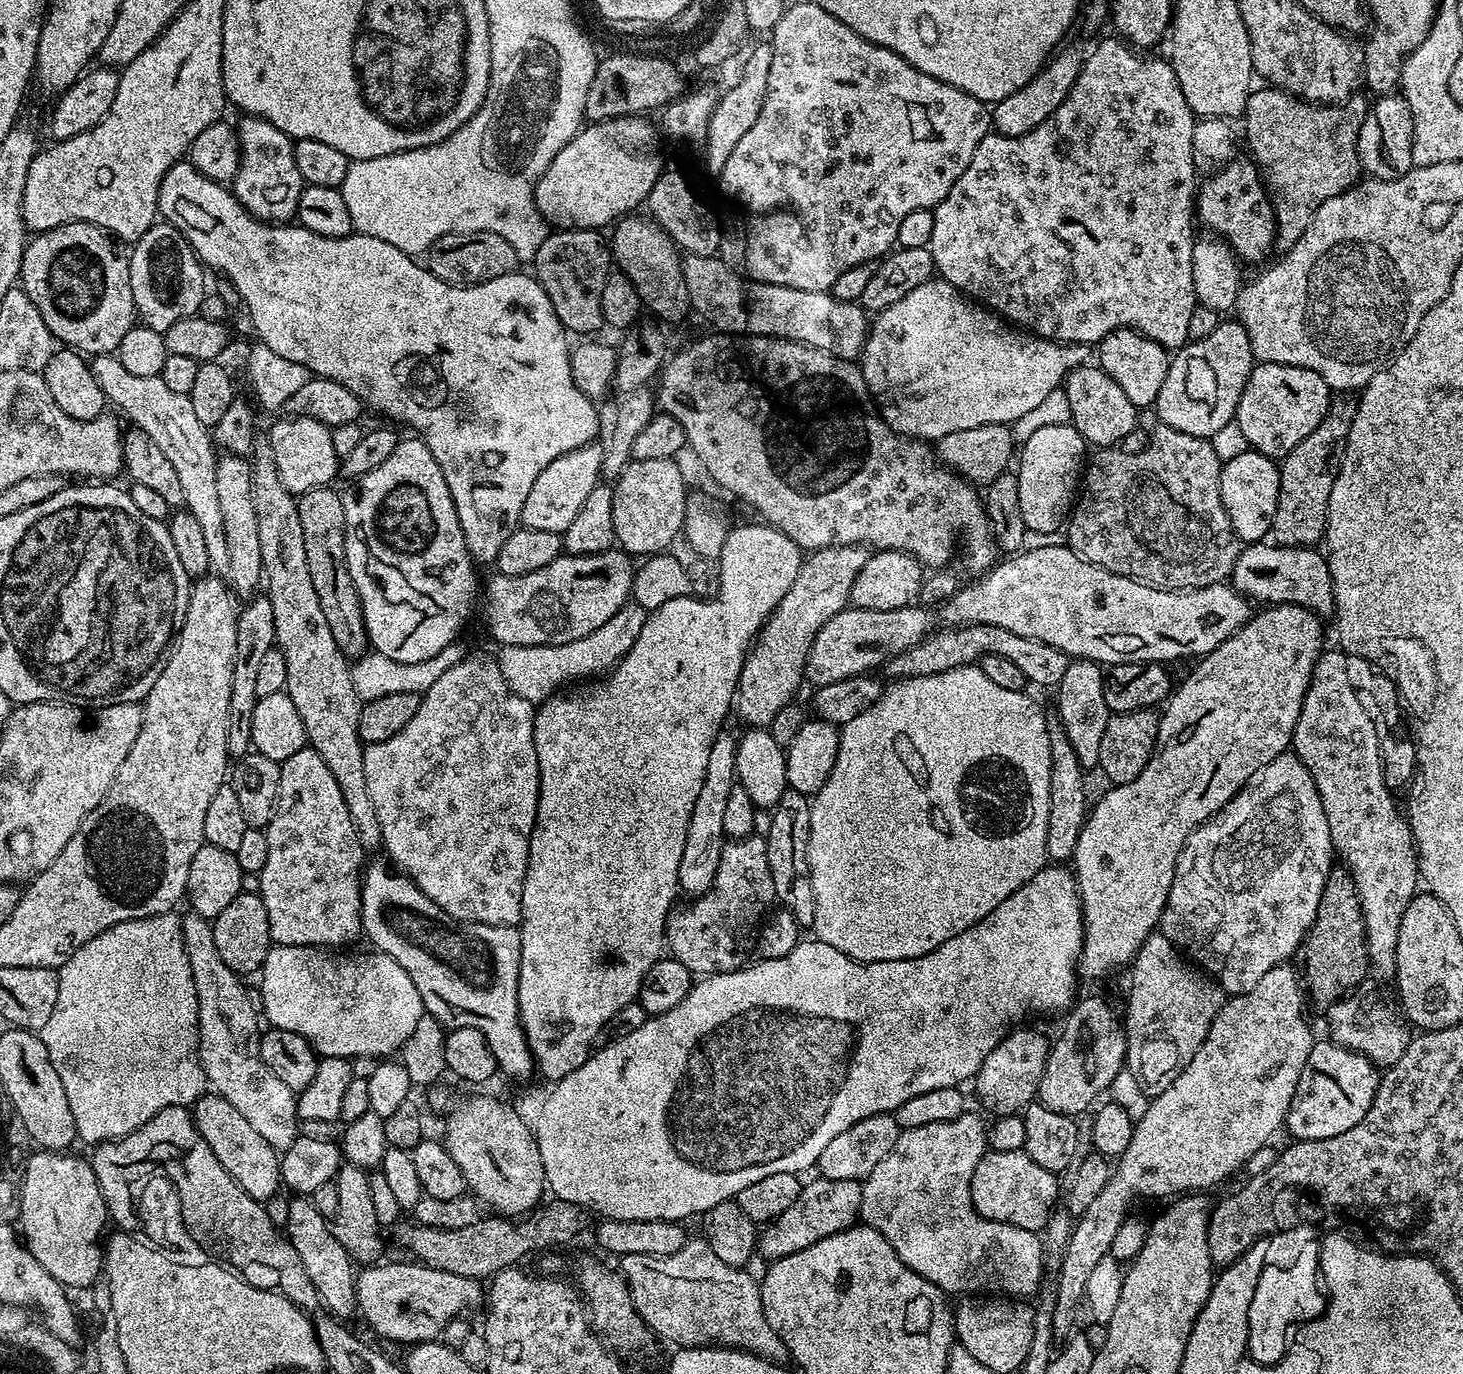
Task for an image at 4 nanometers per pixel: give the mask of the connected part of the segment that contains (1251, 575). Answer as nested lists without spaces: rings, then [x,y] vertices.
[[[1261,542],[1250,544],[1240,549],[1240,556],[1232,568],[1230,583],[1237,592],[1248,597],[1249,601],[1264,600],[1265,605],[1273,604],[1297,604],[1303,608],[1309,608],[1321,618],[1331,617],[1336,610],[1334,602],[1334,582],[1330,578],[1330,566],[1325,553],[1315,547],[1290,548],[1275,542]]]

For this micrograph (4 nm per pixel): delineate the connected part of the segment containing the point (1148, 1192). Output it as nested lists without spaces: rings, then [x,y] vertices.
[[[1288,962],[1279,964],[1274,970],[1270,970],[1270,974],[1265,974],[1254,985],[1254,990],[1244,992],[1241,996],[1228,996],[1210,1026],[1210,1034],[1206,1034],[1206,1042],[1202,1042],[1202,1046],[1198,1046],[1198,1054],[1194,1054],[1194,1058],[1190,1058],[1190,1066],[1186,1066],[1186,1070],[1182,1070],[1182,1074],[1178,1074],[1178,1078],[1174,1078],[1174,1082],[1170,1082],[1170,1086],[1166,1086],[1166,1090],[1162,1090],[1162,1094],[1151,1097],[1146,1114],[1140,1120],[1135,1121],[1132,1137],[1130,1138],[1130,1146],[1126,1146],[1126,1150],[1115,1161],[1112,1176],[1106,1182],[1102,1194],[1098,1194],[1098,1199],[1090,1205],[1090,1210],[1086,1210],[1086,1214],[1082,1214],[1073,1223],[1069,1244],[1066,1246],[1063,1256],[1058,1260],[1060,1273],[1056,1276],[1056,1305],[1052,1308],[1052,1324],[1056,1327],[1056,1332],[1061,1338],[1067,1337],[1070,1330],[1072,1330],[1068,1328],[1075,1326],[1076,1307],[1079,1304],[1081,1307],[1082,1298],[1086,1294],[1086,1282],[1090,1278],[1090,1273],[1093,1272],[1095,1264],[1102,1262],[1102,1258],[1109,1256],[1114,1234],[1118,1233],[1119,1227],[1122,1226],[1124,1220],[1129,1218],[1128,1203],[1135,1196],[1168,1196],[1167,1198],[1176,1198],[1181,1194],[1196,1194],[1201,1190],[1208,1190],[1204,1188],[1212,1188],[1215,1184],[1222,1183],[1227,1176],[1234,1175],[1279,1128],[1281,1131],[1285,1127],[1288,1111],[1290,1110],[1290,1102],[1294,1098],[1294,1090],[1298,1090],[1298,1078],[1302,1078],[1302,1066],[1306,1066],[1306,1058],[1310,1058],[1310,1050],[1314,1043],[1312,1028],[1308,1025],[1307,1018],[1304,1017],[1306,992],[1302,987],[1302,980],[1298,975],[1297,969],[1295,972],[1291,968],[1292,966]]]

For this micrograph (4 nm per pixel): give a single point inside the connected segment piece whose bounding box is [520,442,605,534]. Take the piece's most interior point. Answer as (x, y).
(557, 495)

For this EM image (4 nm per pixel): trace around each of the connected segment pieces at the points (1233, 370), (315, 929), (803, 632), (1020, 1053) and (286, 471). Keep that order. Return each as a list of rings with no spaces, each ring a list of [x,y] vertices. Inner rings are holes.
[[[1228,319],[1214,330],[1214,334],[1206,334],[1206,338],[1185,344],[1169,359],[1166,382],[1162,382],[1162,390],[1158,392],[1154,405],[1154,413],[1156,412],[1157,416],[1155,419],[1159,423],[1174,430],[1182,430],[1182,434],[1211,438],[1222,427],[1235,421],[1236,407],[1242,398],[1242,390],[1246,386],[1248,375],[1252,373],[1254,357],[1246,330],[1235,319]]]
[[[305,746],[298,754],[290,754],[280,764],[280,789],[276,813],[267,826],[270,854],[266,866],[260,871],[261,890],[259,896],[266,906],[268,934],[273,945],[298,946],[299,948],[318,948],[321,950],[340,950],[343,944],[352,944],[361,939],[362,898],[360,885],[366,867],[366,853],[354,834],[354,822],[346,811],[342,790],[334,782],[334,774],[318,754]]]
[[[863,544],[817,548],[805,555],[798,578],[794,578],[782,602],[768,615],[744,658],[734,701],[735,715],[740,715],[744,726],[767,729],[774,714],[797,699],[796,691],[800,680],[802,684],[805,679],[804,665],[812,639],[834,614],[849,607],[850,586],[854,586],[854,578],[858,578],[858,570],[866,566],[869,555],[869,549]]]
[[[1017,1026],[986,1054],[974,1077],[976,1096],[986,1111],[996,1116],[1015,1116],[1023,1113],[1036,1100],[1036,1091],[1048,1061],[1049,1037],[1032,1028]]]
[[[305,416],[283,419],[266,433],[268,445],[274,454],[274,466],[278,466],[278,478],[282,478],[282,486],[286,486],[286,490],[293,494],[329,487],[336,472],[338,476],[332,429],[327,424]]]

